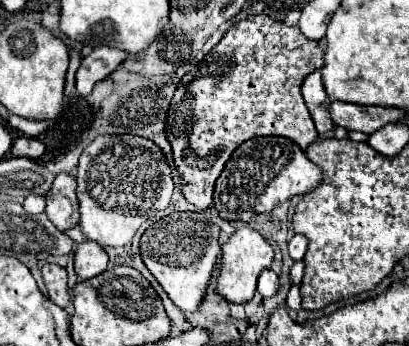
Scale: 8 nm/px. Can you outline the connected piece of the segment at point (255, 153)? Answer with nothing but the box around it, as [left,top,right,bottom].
[213,136,323,222]

